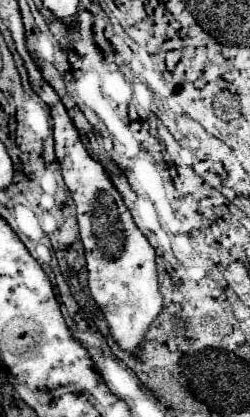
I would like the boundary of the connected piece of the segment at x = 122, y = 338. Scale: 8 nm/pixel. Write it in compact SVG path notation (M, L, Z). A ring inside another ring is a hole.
M27 55L25 67L33 91L49 105L53 117L53 135L55 135L55 153L61 163L65 185L77 207L77 221L81 231L81 241L85 245L87 269L89 269L89 289L97 305L101 307L113 339L121 349L135 353L143 341L147 327L161 313L163 301L157 289L157 265L155 251L147 237L135 225L129 209L125 207L119 191L115 189L109 173L97 163L81 143L79 131L75 129L71 117L67 115L65 105L61 103L55 89L43 79L41 69Z

